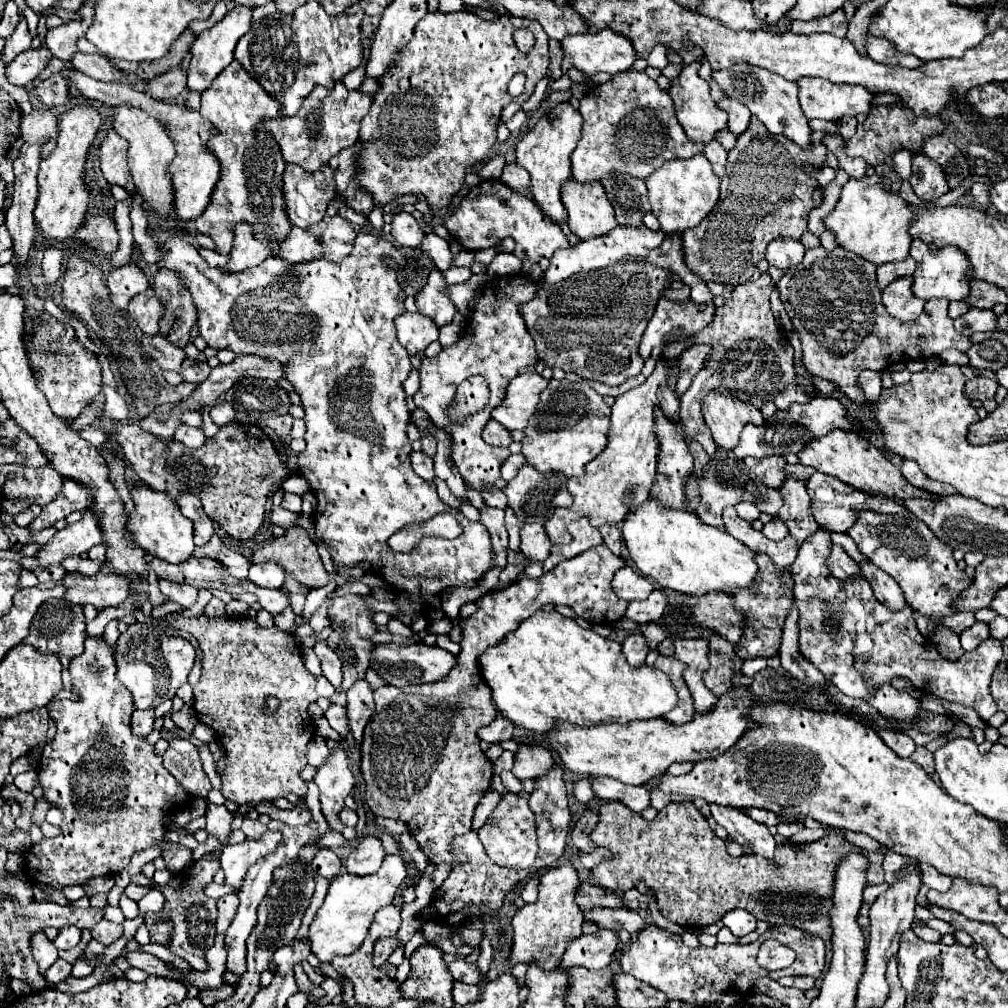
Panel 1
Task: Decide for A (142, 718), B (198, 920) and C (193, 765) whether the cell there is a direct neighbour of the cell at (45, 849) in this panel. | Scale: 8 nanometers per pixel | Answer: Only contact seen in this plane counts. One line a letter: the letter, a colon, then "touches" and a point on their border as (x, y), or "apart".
A: touches (132, 726)
B: touches (183, 869)
C: touches (176, 778)

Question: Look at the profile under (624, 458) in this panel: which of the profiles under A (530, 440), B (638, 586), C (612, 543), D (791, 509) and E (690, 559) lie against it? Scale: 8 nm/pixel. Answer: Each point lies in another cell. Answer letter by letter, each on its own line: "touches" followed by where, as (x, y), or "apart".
A: touches (599, 453)
B: apart
C: touches (609, 523)
D: apart
E: touches (632, 507)

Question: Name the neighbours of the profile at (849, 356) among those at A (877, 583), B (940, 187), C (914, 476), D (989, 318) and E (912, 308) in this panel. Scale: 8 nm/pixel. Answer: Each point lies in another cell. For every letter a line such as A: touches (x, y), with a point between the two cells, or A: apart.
A: apart
B: apart
C: apart
D: touches (959, 332)
E: touches (898, 318)

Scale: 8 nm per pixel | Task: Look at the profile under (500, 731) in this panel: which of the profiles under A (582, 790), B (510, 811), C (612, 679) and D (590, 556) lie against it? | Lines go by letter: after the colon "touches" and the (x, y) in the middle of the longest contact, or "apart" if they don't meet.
A: apart
B: apart
C: touches (507, 718)
D: touches (484, 726)

